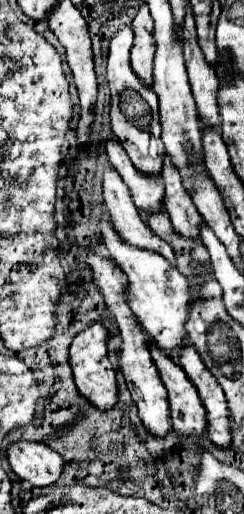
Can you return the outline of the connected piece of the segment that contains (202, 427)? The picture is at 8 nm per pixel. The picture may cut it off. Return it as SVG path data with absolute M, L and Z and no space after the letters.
M150 343L152 359L158 367L160 379L168 389L168 401L172 411L172 429L180 437L204 435L206 433L206 409L198 397L196 387L188 379L182 367L164 355L154 343Z

